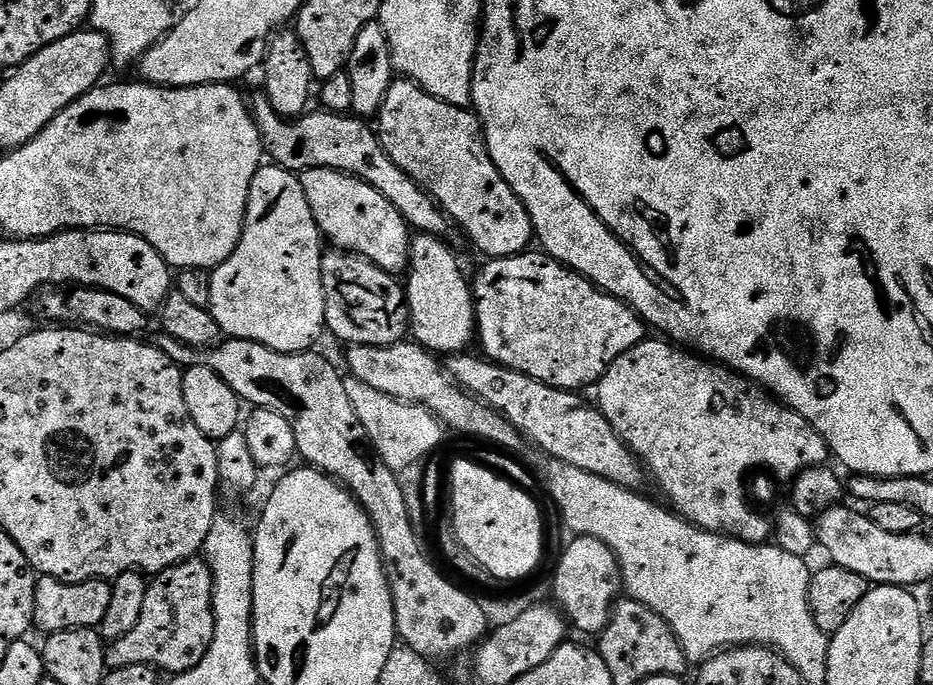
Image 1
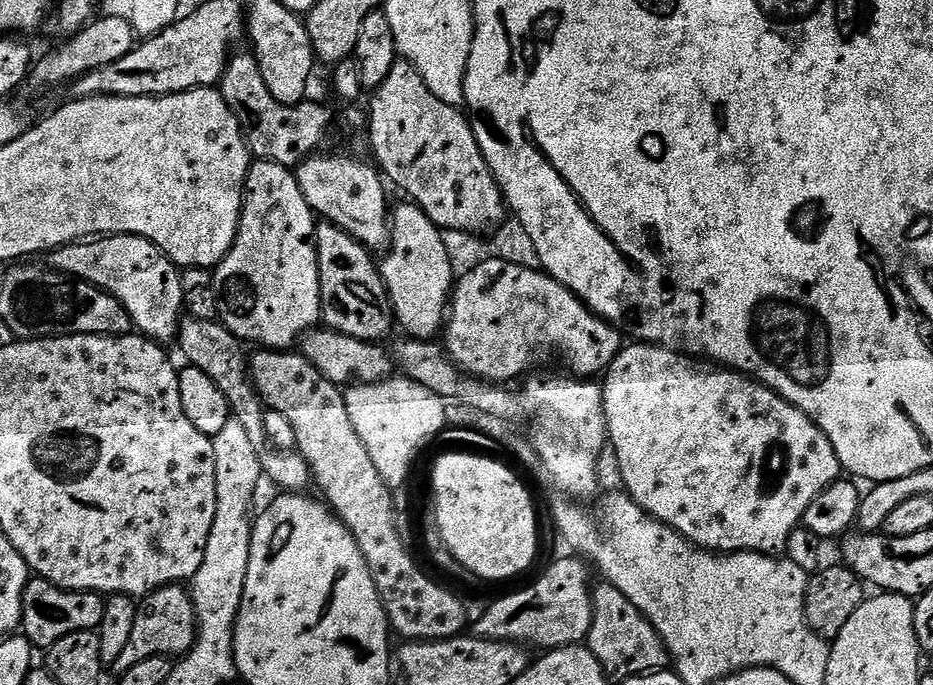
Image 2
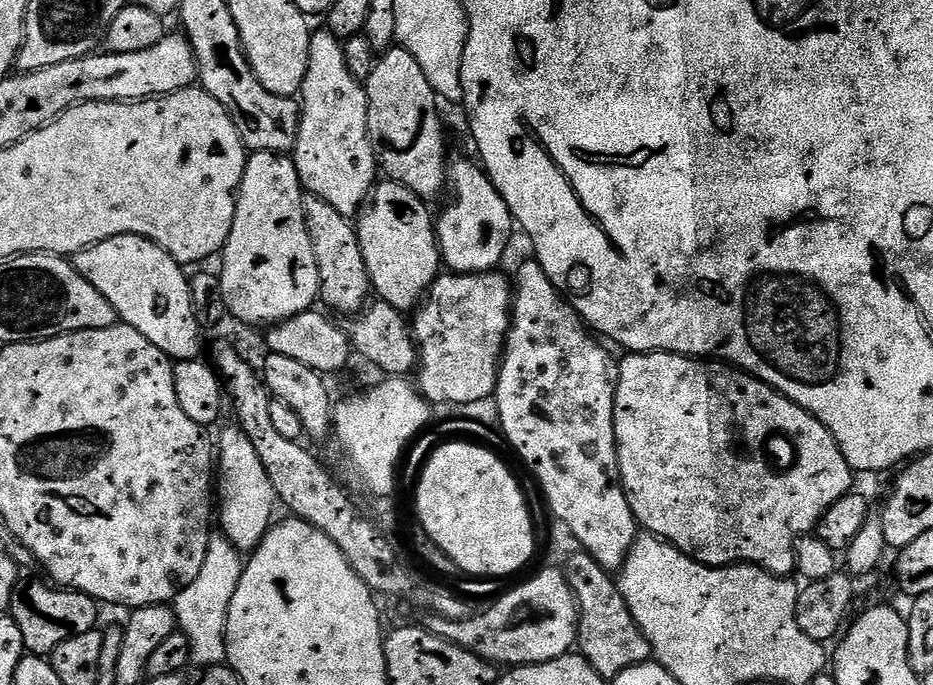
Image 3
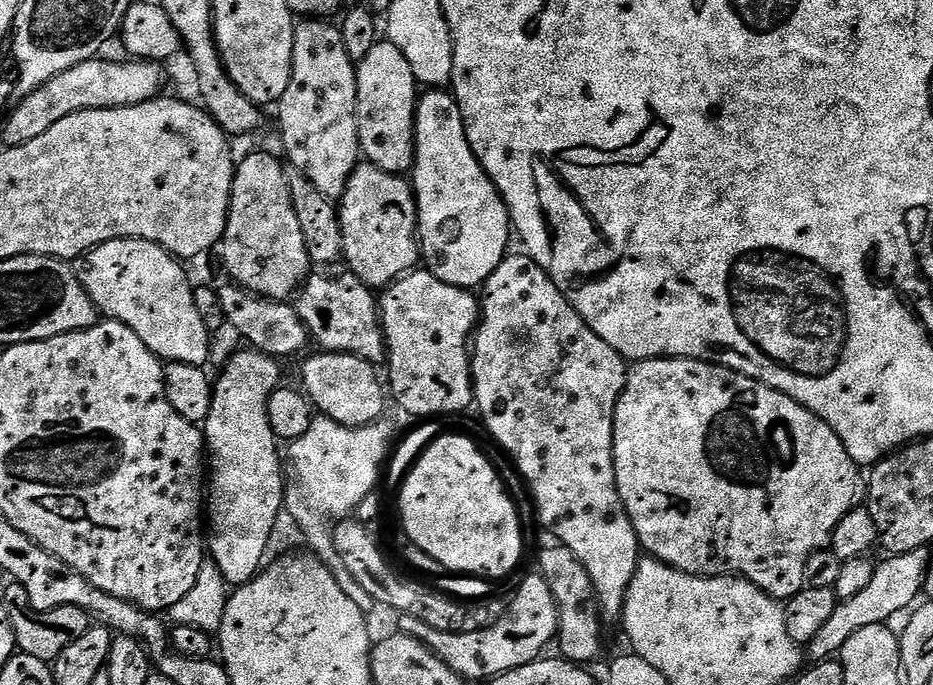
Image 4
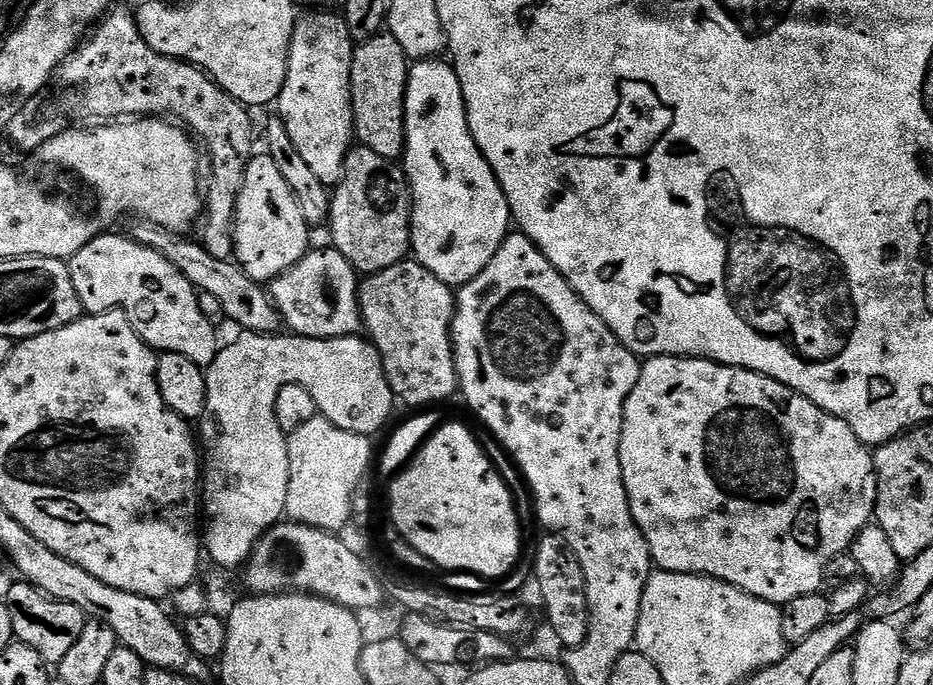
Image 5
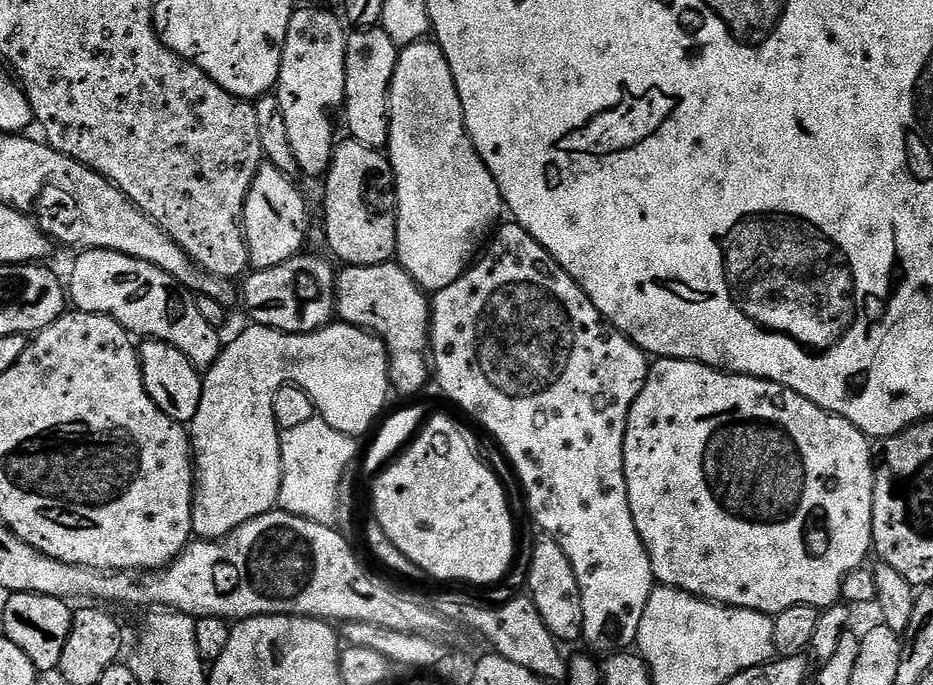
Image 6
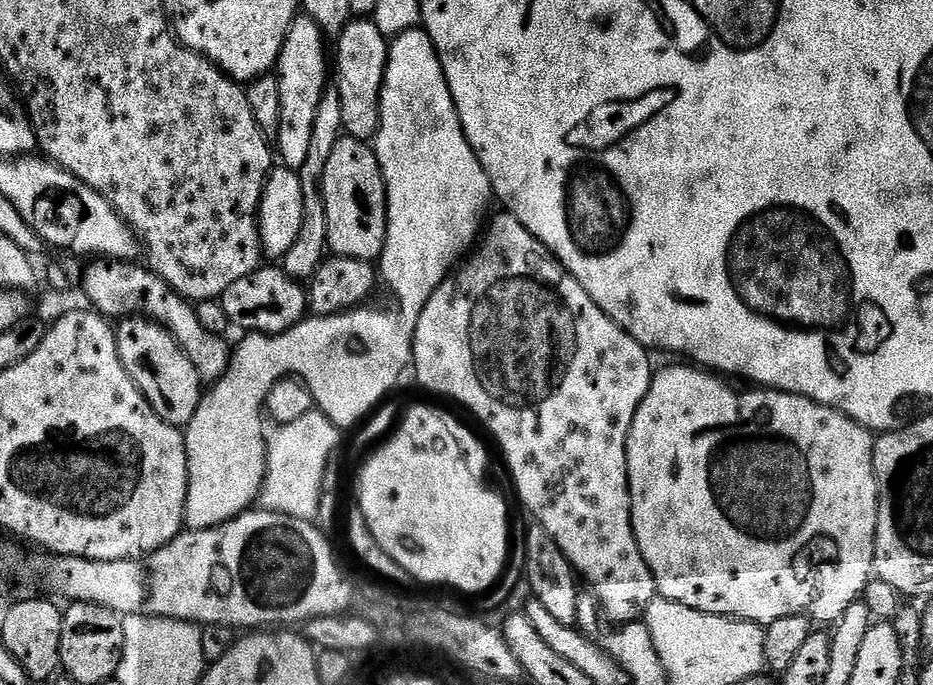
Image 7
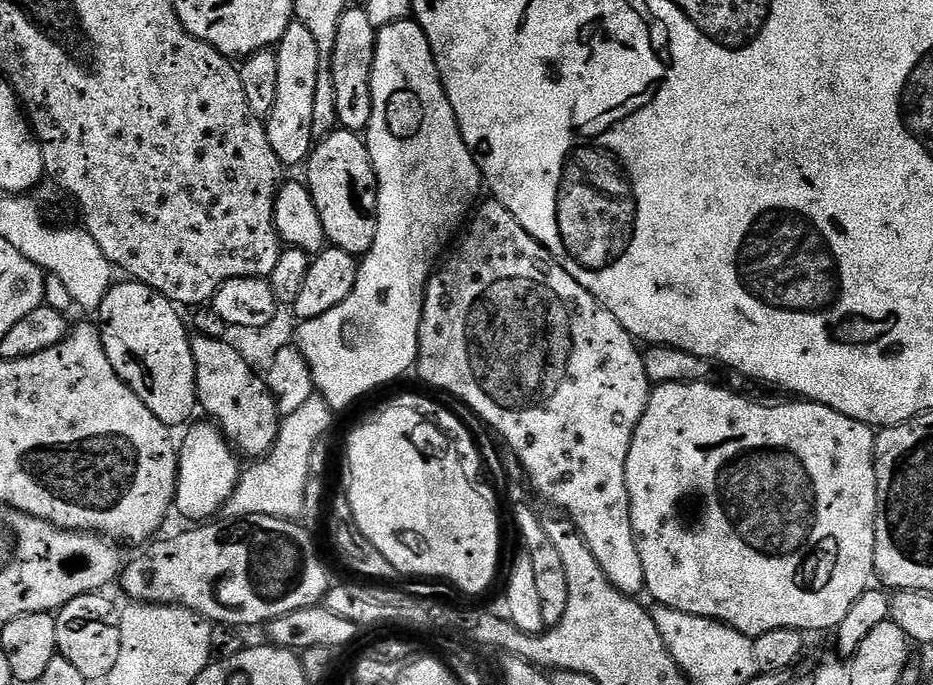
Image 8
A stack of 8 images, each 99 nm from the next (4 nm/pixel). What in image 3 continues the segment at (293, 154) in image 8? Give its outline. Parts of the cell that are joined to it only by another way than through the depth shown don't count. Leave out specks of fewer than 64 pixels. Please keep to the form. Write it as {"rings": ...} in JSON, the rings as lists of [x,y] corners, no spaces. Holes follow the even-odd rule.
{"rings":[[[327,30],[313,31],[298,103],[300,125],[294,159],[301,185],[307,195],[330,202],[338,214],[355,217],[372,195],[378,180],[378,165],[368,137],[366,90],[364,84],[346,70],[341,37]]]}

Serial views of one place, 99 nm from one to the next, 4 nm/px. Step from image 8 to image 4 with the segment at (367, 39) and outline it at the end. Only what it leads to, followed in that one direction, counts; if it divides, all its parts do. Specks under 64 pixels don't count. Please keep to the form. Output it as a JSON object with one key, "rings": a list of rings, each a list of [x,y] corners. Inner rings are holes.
{"rings":[[[384,38],[356,65],[356,117],[363,159],[387,172],[404,174],[416,158],[416,108],[418,81],[406,54]]]}

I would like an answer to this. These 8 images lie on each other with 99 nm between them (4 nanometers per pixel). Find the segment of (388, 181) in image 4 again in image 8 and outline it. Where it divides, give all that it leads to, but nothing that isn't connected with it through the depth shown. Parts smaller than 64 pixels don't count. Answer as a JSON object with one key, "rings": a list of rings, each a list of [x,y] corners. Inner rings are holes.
{"rings":[[[337,130],[323,137],[313,147],[311,156],[306,161],[308,177],[306,183],[314,198],[314,206],[318,206],[318,218],[322,218],[322,226],[327,243],[334,248],[346,250],[351,256],[362,258],[374,246],[374,234],[378,230],[378,190],[372,159],[368,153],[367,143],[355,132]]]}

